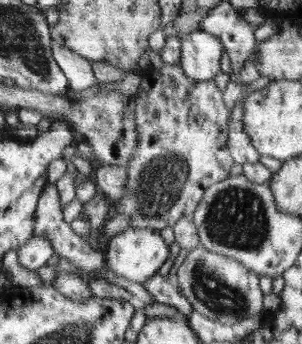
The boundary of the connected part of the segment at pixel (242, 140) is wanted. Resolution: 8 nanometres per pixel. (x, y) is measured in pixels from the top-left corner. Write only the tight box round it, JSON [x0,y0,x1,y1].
[229,92,261,165]

